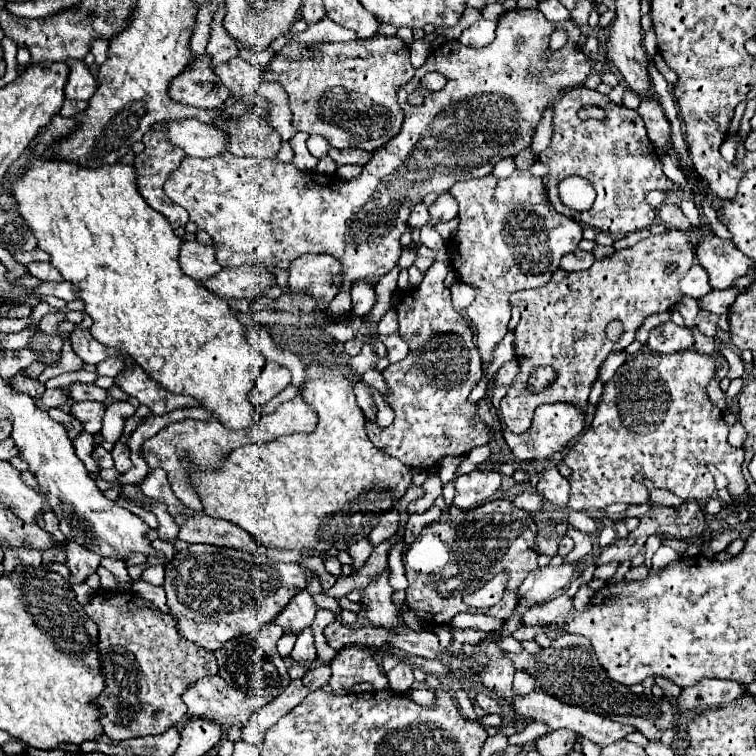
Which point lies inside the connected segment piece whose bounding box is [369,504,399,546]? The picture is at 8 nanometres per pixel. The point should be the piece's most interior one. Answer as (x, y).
(388, 523)

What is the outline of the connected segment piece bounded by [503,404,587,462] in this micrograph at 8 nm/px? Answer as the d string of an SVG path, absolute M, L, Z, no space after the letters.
M543 404L535 410L535 420L531 430L525 434L511 434L507 427L503 428L503 438L509 444L511 452L517 456L517 460L527 462L527 460L545 460L561 452L571 440L575 440L583 430L585 430L585 416L579 414L575 406L565 406L565 404Z

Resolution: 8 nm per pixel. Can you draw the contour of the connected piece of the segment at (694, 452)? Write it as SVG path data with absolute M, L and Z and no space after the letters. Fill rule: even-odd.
M639 350L631 356L605 384L589 430L565 456L567 466L573 470L573 476L569 478L569 508L603 510L615 502L649 504L649 490L645 484L635 482L633 476L637 474L643 474L655 484L655 488L669 490L681 500L705 500L715 492L715 480L707 468L709 464L727 476L729 492L733 496L741 496L747 490L747 482L741 474L743 450L729 446L729 428L723 420L723 412L715 408L707 396L707 384L715 376L715 370L715 358L695 350L683 350L667 356L651 350Z

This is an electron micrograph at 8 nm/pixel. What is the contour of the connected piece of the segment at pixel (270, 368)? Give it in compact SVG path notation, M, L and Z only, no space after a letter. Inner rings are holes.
M267 362L255 388L251 390L251 402L257 408L261 408L271 398L275 398L281 390L285 390L289 384L291 384L291 372L277 362Z

